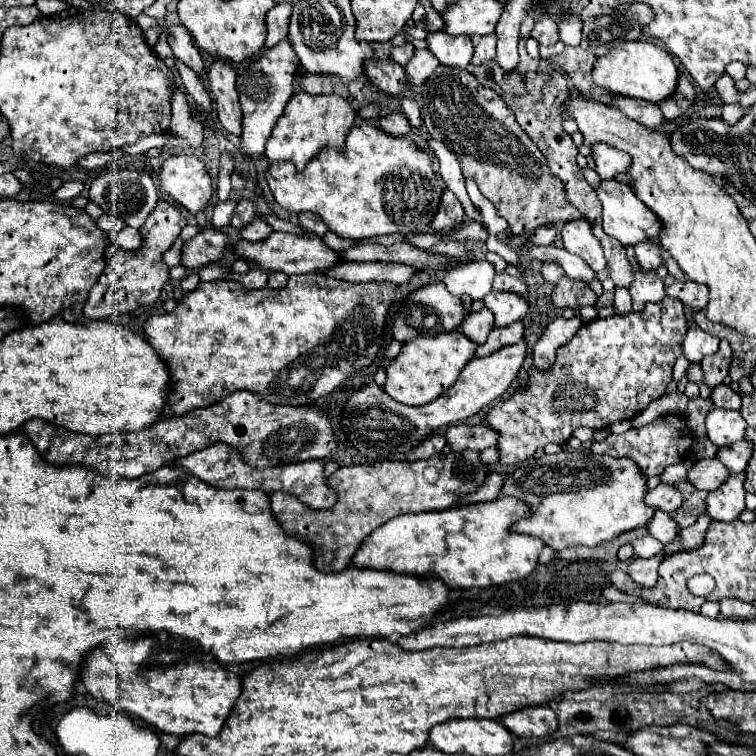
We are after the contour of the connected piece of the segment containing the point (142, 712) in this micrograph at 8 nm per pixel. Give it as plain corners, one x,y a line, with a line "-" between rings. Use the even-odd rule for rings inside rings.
160,632
92,650
86,656
82,670
86,690
94,698
106,700
116,712
138,716
166,734
204,734
214,738
222,730
236,698
242,692
242,676
218,666
218,662
210,662
210,658
200,662
196,654
182,658
182,662
170,668
144,668
144,660
150,656
156,638
162,642
168,634

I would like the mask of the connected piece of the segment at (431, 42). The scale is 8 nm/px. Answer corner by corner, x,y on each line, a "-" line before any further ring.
428,32
428,50
438,58
442,66
466,68
472,60
470,36
452,36
448,32

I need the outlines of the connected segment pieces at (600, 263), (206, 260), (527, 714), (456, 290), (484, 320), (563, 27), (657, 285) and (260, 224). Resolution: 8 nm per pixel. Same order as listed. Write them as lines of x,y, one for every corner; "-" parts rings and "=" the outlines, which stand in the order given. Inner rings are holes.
580,218
580,220
570,220
562,226
562,242
564,248
576,256
580,256
582,260
588,262
588,266
594,272
600,272
606,268
606,258
602,252
600,242
594,238
590,224
=
208,228
198,232
194,238
182,244
182,260
180,264
188,270
198,270
206,264
214,264
222,258
224,248
228,246
228,236
=
532,706
500,718
502,724
520,738
546,738
558,730
556,712
548,706
=
486,260
474,262
452,262
446,266
446,274
442,278
446,290
454,296
468,294
472,300
482,300
492,290
494,266
=
486,308
478,312
470,312
458,326
458,330
476,344
486,342
486,334
490,334
492,328
494,328
494,314
490,314
490,310
=
566,18
566,22
560,22
558,28
560,28
560,40
566,46
578,46
580,44
582,22
578,22
576,18
=
634,268
634,282
630,286
634,312
642,312
648,302
660,302
664,292
664,282
656,276
656,272
642,272
640,268
=
260,218
252,220
248,226
240,230
240,236
250,242
260,242
262,238
268,238
270,234
272,234
272,228
266,224
266,220
260,220

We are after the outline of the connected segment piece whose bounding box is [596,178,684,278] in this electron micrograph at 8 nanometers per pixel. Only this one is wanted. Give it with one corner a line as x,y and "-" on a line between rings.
613,178
602,180
598,188
596,188
596,192
598,192
598,198
602,200
602,206
604,206
604,230
606,230
608,236
616,238
624,248
636,246
636,244
640,244
640,242
644,242
644,240
652,240
654,244
660,246
662,262
664,262
664,266
668,268
670,276
674,276
674,278
684,278
684,272
680,270
680,266
674,262
674,258
670,258
670,254
668,254
668,252
662,248
662,244
660,244
660,238
658,238
658,234
660,234
660,230
662,230
660,218
654,216
654,212
652,212
650,208
646,208
644,202
640,202
627,185
622,183
621,186
621,183

